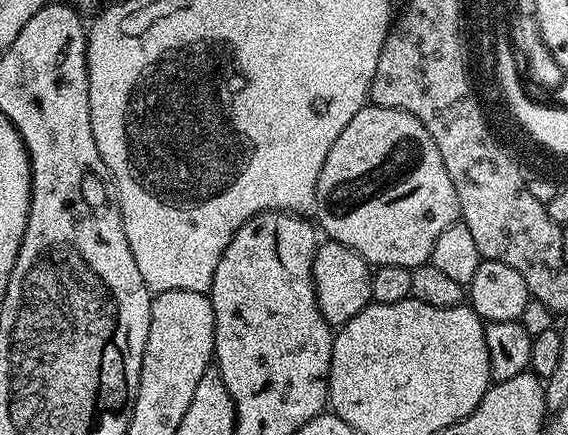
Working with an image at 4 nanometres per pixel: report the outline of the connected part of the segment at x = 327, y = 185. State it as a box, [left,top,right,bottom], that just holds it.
[316,103,459,270]

